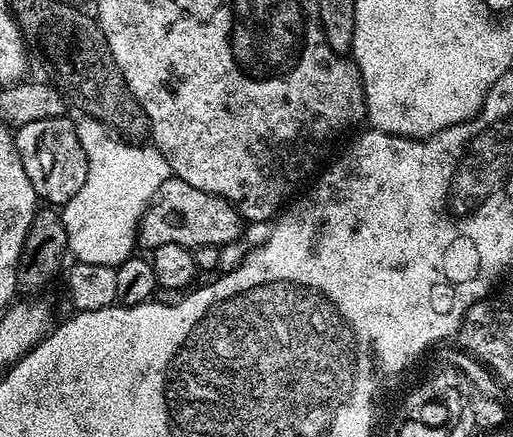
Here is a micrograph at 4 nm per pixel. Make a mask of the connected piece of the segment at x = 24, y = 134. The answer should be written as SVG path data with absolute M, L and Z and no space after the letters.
M68 115L43 118L39 122L27 122L27 126L16 129L17 153L31 178L31 186L46 205L62 206L75 197L87 179L87 155L80 145L77 125Z

